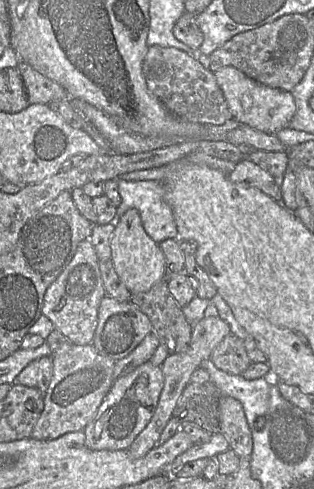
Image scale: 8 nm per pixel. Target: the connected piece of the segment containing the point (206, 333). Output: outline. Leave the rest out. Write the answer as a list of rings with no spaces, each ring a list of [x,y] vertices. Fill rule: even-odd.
[[[219,316],[206,317],[198,321],[192,327],[191,341],[185,352],[169,354],[164,360],[161,369],[164,376],[164,386],[159,396],[155,412],[144,428],[128,448],[129,455],[134,459],[144,457],[150,450],[157,446],[157,442],[169,420],[173,417],[173,411],[181,397],[184,388],[190,382],[192,373],[200,367],[201,363],[210,359],[214,348],[223,338],[231,333],[230,326]]]

